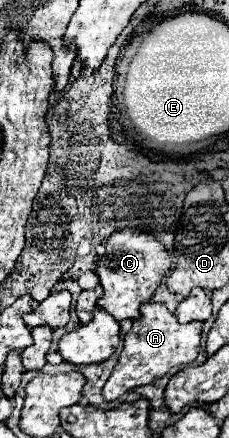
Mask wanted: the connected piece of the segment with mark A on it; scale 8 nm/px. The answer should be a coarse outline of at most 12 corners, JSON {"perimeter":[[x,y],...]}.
{"perimeter":[[143,303],[103,387],[113,401],[195,361],[201,321]]}

